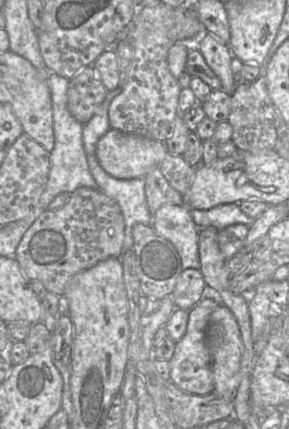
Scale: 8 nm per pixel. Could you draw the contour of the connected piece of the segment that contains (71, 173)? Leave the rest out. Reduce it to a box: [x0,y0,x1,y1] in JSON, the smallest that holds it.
[35,71,96,216]

